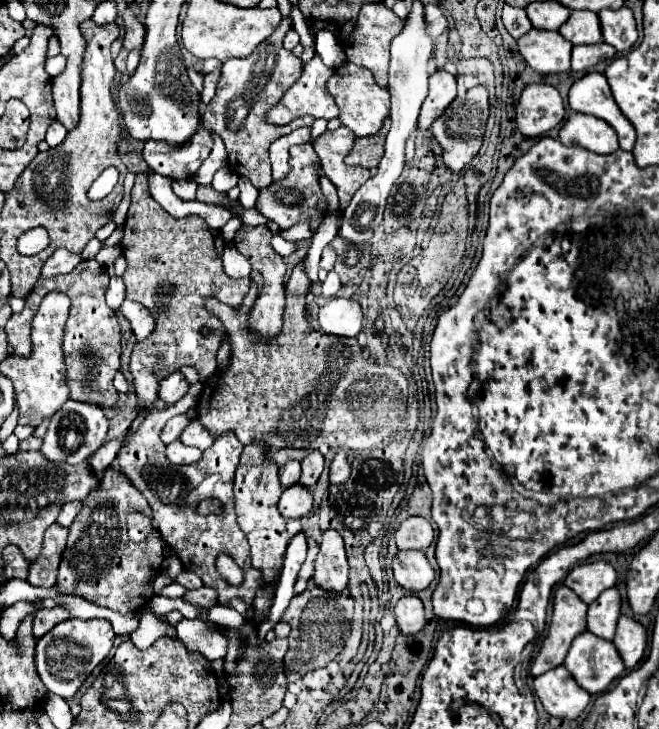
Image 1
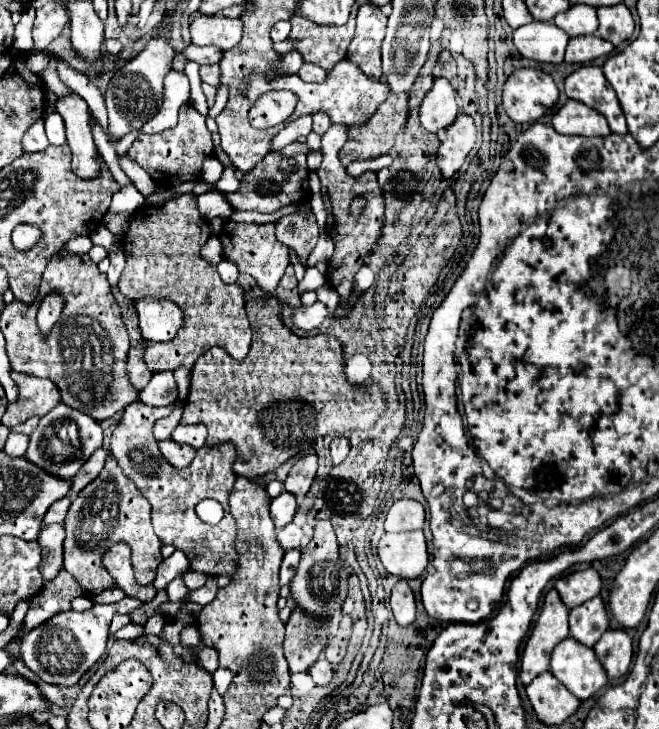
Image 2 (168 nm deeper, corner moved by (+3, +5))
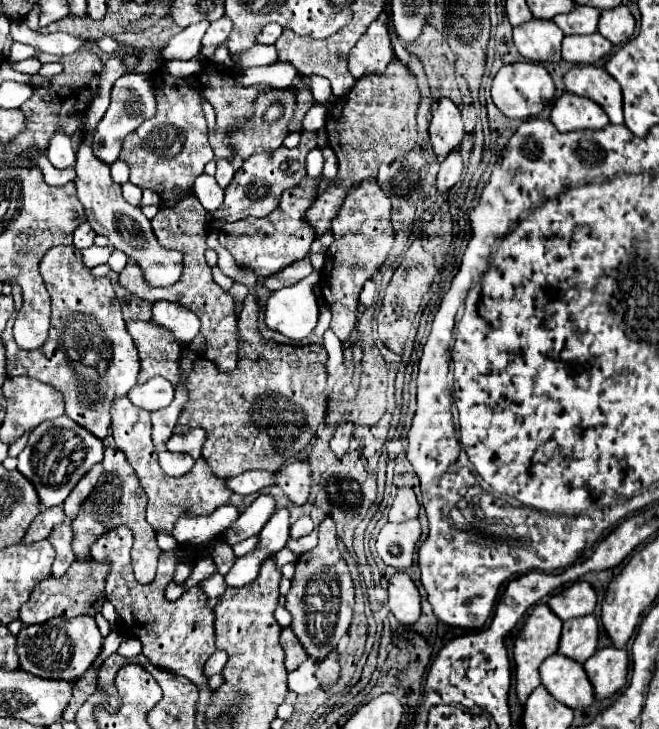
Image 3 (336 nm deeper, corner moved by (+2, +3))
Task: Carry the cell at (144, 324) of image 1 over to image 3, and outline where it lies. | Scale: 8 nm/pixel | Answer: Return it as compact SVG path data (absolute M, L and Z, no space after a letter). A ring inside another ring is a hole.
M167 300L153 304L153 322L169 328L183 346L187 346L199 332L199 318L185 306Z

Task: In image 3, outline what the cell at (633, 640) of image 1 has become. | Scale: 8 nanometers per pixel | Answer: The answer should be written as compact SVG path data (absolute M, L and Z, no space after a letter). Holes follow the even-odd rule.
M613 646L597 650L585 664L585 672L589 674L589 682L593 684L595 698L603 700L621 690L627 682L627 666L629 658L625 650L617 650Z

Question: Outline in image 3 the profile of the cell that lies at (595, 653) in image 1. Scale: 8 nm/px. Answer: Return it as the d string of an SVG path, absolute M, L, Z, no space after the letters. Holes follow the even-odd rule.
M563 654L549 656L539 666L539 678L557 702L573 710L595 702L595 694L583 666Z

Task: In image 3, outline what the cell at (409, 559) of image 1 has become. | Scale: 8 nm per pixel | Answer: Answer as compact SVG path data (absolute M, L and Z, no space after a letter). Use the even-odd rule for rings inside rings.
M419 520L411 522L387 522L377 536L377 552L387 566L407 570L413 564L413 552L421 536Z

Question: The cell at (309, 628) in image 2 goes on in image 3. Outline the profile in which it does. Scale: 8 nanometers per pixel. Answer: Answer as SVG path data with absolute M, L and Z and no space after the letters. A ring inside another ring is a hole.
M283 628L283 630L281 630L279 644L281 644L281 648L285 650L285 668L287 668L287 672L295 670L301 662L309 660L309 656L305 654L303 646L299 644L299 640L295 638L295 634L293 634L291 628Z

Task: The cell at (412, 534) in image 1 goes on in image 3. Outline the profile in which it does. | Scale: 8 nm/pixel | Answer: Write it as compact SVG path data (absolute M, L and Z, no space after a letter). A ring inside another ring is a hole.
M399 488L393 506L389 510L389 520L391 522L405 522L411 518L417 518L419 514L419 504L415 498L415 492L411 488Z

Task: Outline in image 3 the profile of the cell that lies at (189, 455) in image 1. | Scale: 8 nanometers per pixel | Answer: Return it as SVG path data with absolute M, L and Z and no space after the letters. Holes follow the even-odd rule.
M163 450L163 452L159 452L159 464L161 464L163 472L169 476L183 476L193 468L195 460L189 454L181 454L181 452L175 454L175 452Z

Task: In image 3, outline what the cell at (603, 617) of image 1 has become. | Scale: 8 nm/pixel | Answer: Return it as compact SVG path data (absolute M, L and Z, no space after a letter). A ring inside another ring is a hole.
M595 616L567 620L563 622L563 632L557 652L583 664L597 650L597 638L599 638L599 628Z

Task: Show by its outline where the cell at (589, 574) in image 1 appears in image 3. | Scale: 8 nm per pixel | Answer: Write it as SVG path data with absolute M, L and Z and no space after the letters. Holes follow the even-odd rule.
M573 582L571 586L563 588L559 594L553 594L547 600L547 606L561 620L569 620L569 618L593 614L595 602L597 602L595 590L587 582Z

